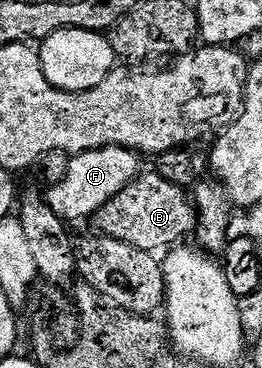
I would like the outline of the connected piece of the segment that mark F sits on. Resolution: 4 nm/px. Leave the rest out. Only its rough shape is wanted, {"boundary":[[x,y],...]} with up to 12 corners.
{"boundary":[[77,153],[45,202],[64,222],[93,217],[139,175],[139,153]]}

